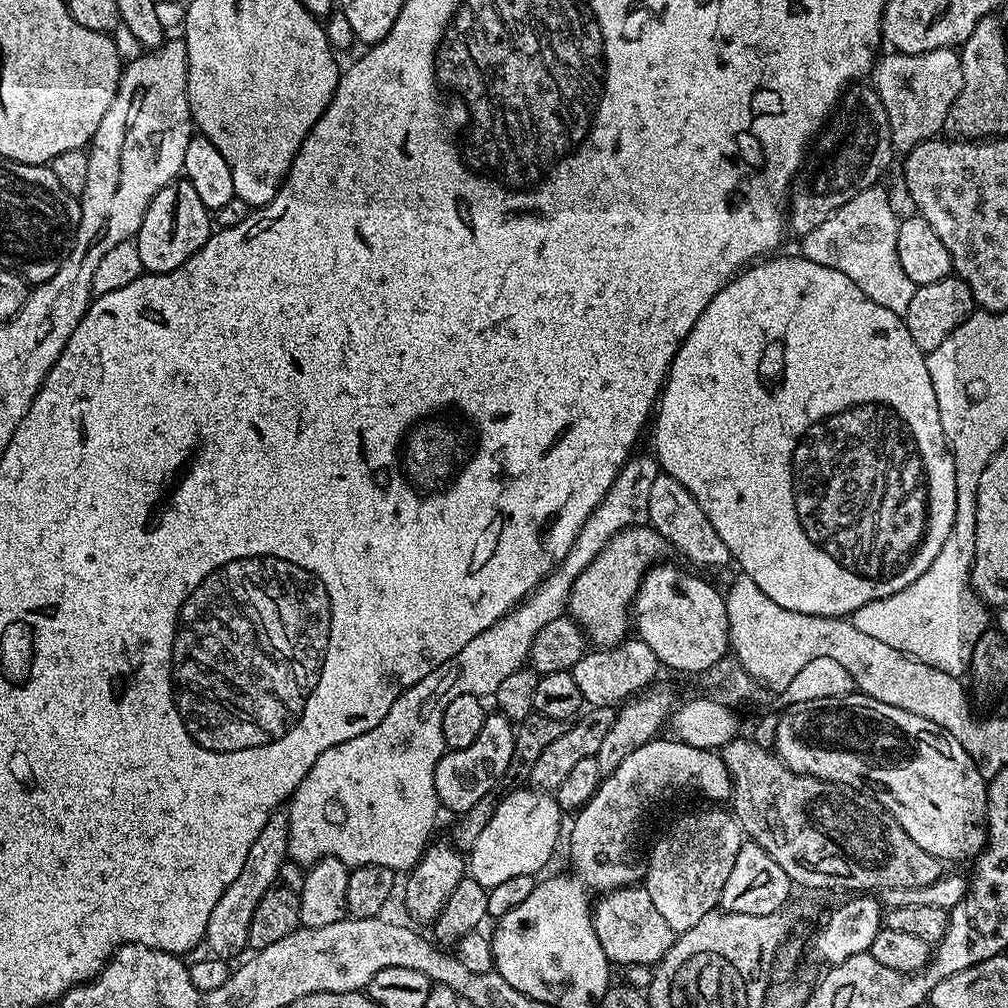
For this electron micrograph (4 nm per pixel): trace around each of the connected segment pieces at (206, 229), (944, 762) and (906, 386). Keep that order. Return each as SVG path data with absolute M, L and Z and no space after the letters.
M187 178L173 180L171 184L158 190L158 194L154 194L154 198L146 210L146 218L142 218L142 226L134 237L138 246L138 258L142 258L144 272L148 274L169 272L182 266L182 262L189 260L205 244L213 231L213 217L210 215L210 209L202 202L202 198L198 198L198 190L194 190L194 186Z
M859 690L847 692L844 696L815 698L813 701L802 701L797 704L789 703L785 708L781 716L775 717L774 754L791 772L822 778L826 782L841 784L847 788L853 788L855 792L863 792L865 796L871 796L892 815L894 822L898 822L902 830L906 830L910 838L914 838L914 842L918 842L918 846L922 846L922 850L926 850L926 854L935 856L941 862L968 859L971 861L979 855L986 843L986 778L978 770L978 766L974 766L970 754L966 754L966 750L962 750L960 744L953 742L941 732L934 722L926 718L918 718L918 714L910 714L910 710L898 710L898 706L886 706L886 702L878 702L878 698L870 698L865 692Z
M793 254L793 256L780 256L775 258L764 258L759 262L743 269L740 275L735 276L726 286L722 286L719 296L710 298L706 310L698 318L696 328L690 330L687 338L680 343L680 351L672 359L672 367L669 368L662 389L662 399L654 409L654 424L656 420L656 449L654 455L662 465L663 471L672 475L676 480L682 482L690 490L690 494L696 496L698 506L702 506L702 514L710 518L710 526L718 530L722 542L726 542L726 550L733 561L740 563L739 571L743 575L754 578L758 590L770 598L770 602L778 602L786 610L794 610L798 614L814 614L815 616L839 616L841 618L851 617L866 602L874 602L878 598L886 598L890 594L896 594L914 578L918 578L926 572L930 562L938 556L938 550L942 548L942 542L946 540L953 525L954 510L956 509L956 471L952 454L948 450L948 443L942 430L942 418L938 418L938 398L934 398L934 382L930 382L930 370L928 369L928 357L921 348L914 343L904 331L904 317L894 314L894 310L886 310L886 306L878 306L878 302L870 302L846 278L844 274L838 274L838 270L830 270L830 266L818 266L818 262L810 262L806 257Z

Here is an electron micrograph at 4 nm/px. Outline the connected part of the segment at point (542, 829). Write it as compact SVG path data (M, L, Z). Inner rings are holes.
M526 786L520 787L510 794L504 794L500 804L495 808L494 816L482 830L481 837L474 844L468 853L468 872L471 879L476 880L484 888L493 888L501 882L506 882L515 875L533 876L551 860L560 836L560 824L564 819L563 813L557 805L555 797L540 789L533 789Z

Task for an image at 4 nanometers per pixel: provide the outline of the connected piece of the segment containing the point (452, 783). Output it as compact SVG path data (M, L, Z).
M489 714L482 722L478 738L462 750L445 751L443 758L434 770L434 788L436 796L445 809L463 814L487 794L493 791L500 779L508 776L508 767L514 758L514 738L516 728L513 721L499 714Z

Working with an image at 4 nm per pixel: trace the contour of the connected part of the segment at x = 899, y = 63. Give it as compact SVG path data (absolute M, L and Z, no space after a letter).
M939 48L922 54L893 51L874 64L874 87L886 106L890 122L892 147L897 153L907 154L914 146L939 137L944 132L946 114L962 90L962 62L956 48Z

